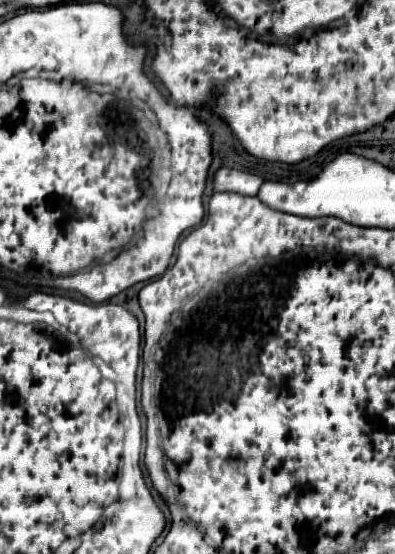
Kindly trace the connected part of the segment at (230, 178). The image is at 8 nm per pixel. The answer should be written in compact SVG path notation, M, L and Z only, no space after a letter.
M220 168L214 174L214 192L236 192L242 196L256 196L260 184L262 184L260 176L232 168Z

